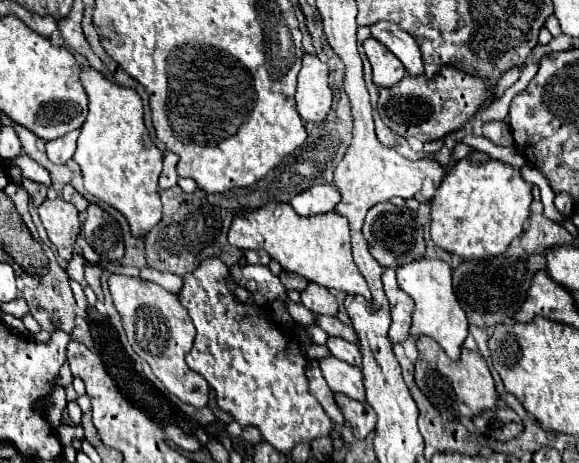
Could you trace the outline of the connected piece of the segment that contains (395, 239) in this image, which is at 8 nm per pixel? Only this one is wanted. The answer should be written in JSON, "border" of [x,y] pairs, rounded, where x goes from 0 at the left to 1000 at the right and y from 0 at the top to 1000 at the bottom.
{"border":[[[675,436],[665,441],[648,441],[630,471],[630,488],[627,488],[627,505],[637,523],[637,540],[644,549],[644,557],[665,575],[665,579],[689,579],[703,566],[724,562],[734,549],[734,518],[731,518],[731,488],[720,475],[717,462],[710,462],[699,449],[689,449]]]}

